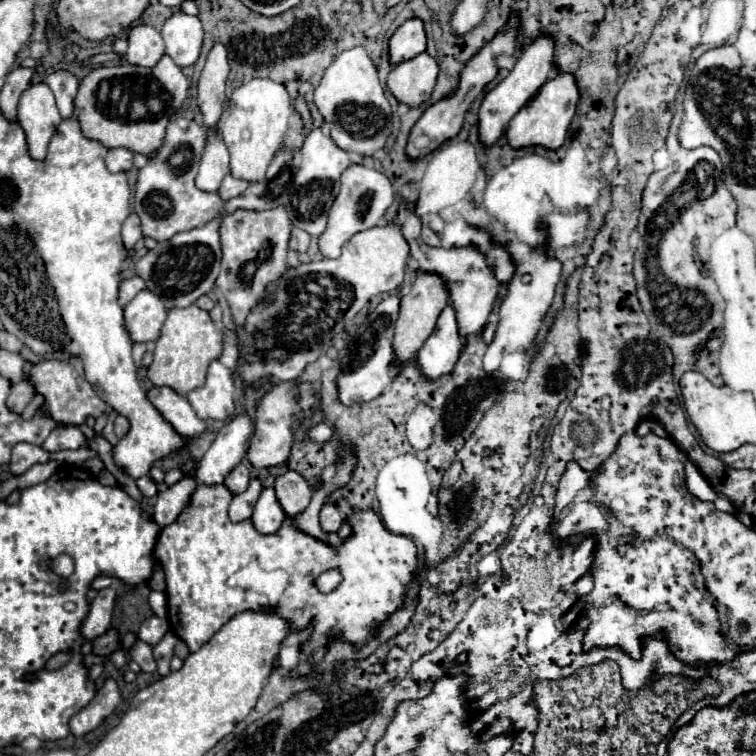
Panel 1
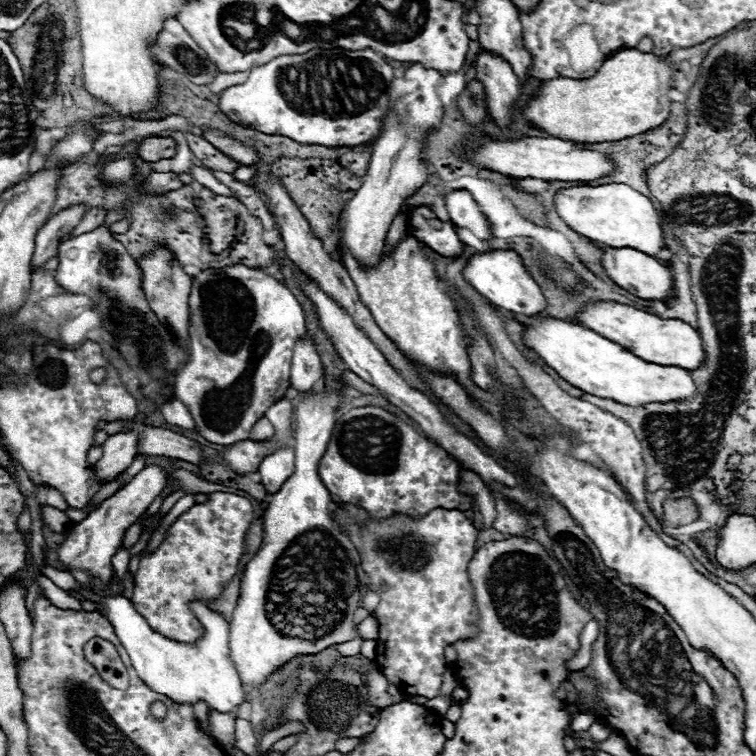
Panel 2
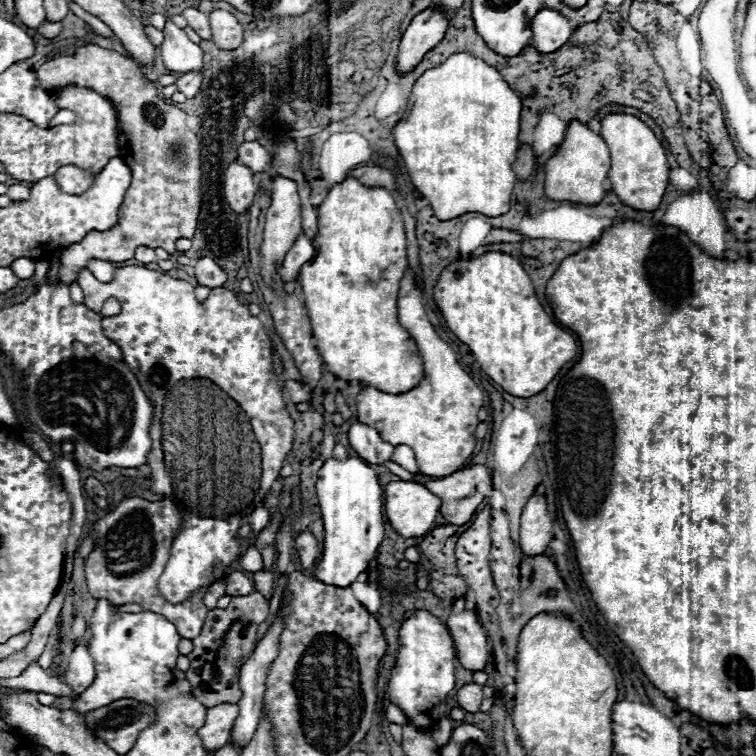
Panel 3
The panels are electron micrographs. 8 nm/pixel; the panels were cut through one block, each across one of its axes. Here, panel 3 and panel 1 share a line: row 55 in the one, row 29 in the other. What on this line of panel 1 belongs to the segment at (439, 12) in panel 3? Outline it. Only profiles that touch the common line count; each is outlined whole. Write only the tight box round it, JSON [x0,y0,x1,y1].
[390,18,426,64]

